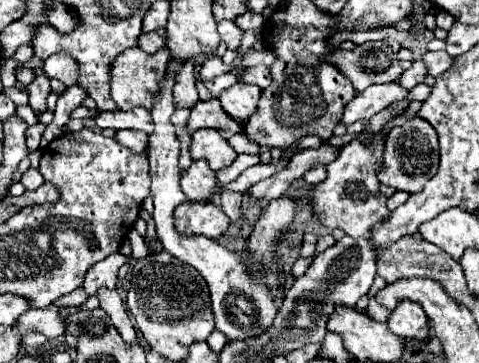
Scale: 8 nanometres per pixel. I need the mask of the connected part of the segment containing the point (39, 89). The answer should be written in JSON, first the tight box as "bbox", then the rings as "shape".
{"bbox":[25,68,51,116],"shape":[[[43,68],[35,70],[35,74],[37,74],[35,82],[31,82],[25,88],[25,92],[29,96],[29,104],[31,104],[33,112],[35,112],[35,116],[39,116],[39,114],[43,114],[47,110],[47,96],[49,96],[51,88],[49,88],[49,78],[43,74]]]}

